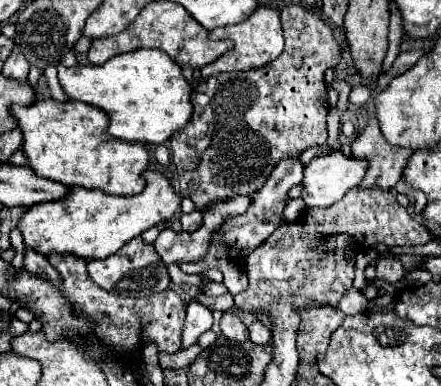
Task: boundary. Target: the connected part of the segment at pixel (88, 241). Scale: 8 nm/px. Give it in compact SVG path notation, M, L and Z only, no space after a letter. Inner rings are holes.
M143 171L145 189L139 195L117 197L83 187L71 187L69 199L57 199L53 203L37 203L19 221L23 241L27 247L41 255L47 253L75 253L85 259L105 259L117 253L127 241L141 235L153 225L169 221L181 209L181 197L177 197L171 179L161 171Z

